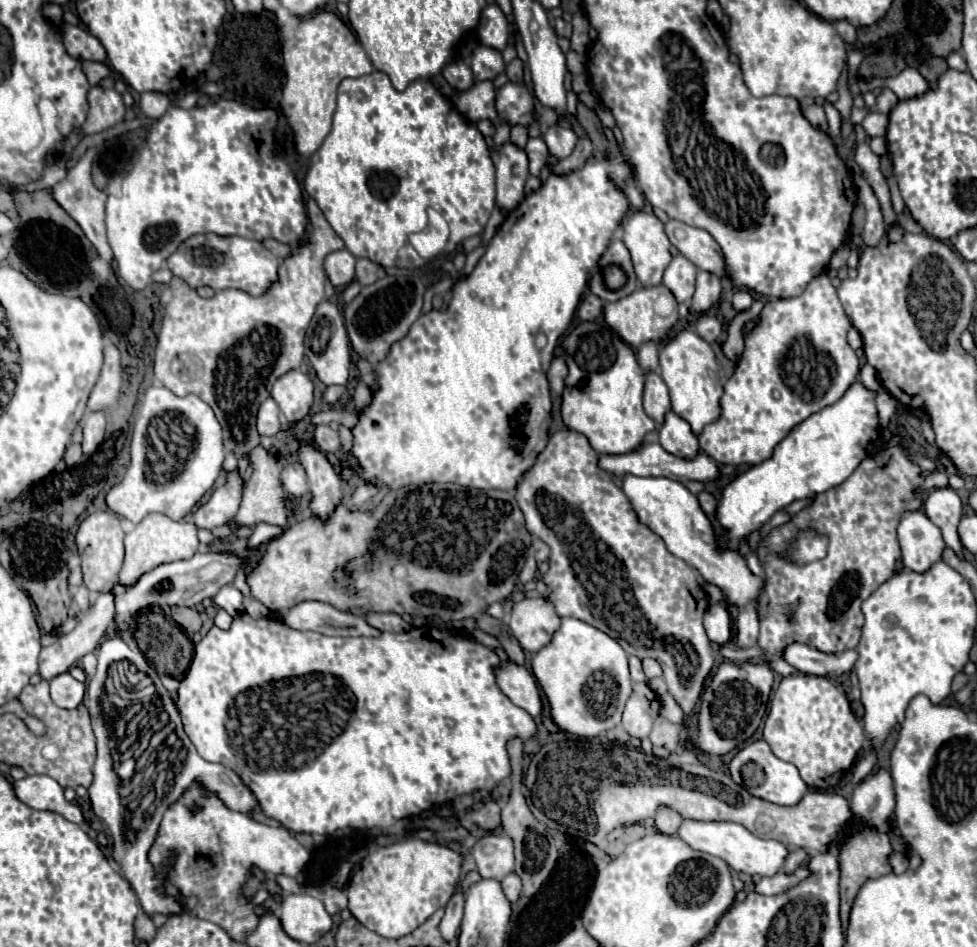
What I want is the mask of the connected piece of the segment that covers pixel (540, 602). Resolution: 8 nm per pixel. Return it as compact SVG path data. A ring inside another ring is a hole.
M524 598L512 606L510 630L526 652L536 654L544 648L556 628L560 628L560 616L548 598Z

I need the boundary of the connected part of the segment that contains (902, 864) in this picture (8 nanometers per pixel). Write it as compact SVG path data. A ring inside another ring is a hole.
M892 852L892 856L888 856L888 864L892 864L892 872L894 874L902 874L908 870L908 856L902 852Z

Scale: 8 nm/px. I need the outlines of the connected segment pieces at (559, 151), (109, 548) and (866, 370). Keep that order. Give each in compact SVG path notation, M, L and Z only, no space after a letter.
M552 126L544 134L544 142L548 146L548 152L554 158L568 158L578 142L578 136L574 134L572 128L562 128L562 126Z
M94 512L80 522L76 532L76 548L82 558L82 578L90 592L102 592L120 572L124 562L124 532L116 518L108 512Z
M864 364L864 366L860 368L858 380L860 380L866 388L870 388L870 390L878 390L878 388L882 386L882 384L880 384L878 374L876 374L876 372L874 372L874 368L872 368L872 366L868 366L868 364Z

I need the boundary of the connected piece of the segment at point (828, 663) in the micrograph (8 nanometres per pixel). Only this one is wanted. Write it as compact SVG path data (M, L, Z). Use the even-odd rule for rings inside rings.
M792 642L784 648L782 658L798 672L814 676L840 676L848 672L856 662L856 650L844 650L842 654L826 654L810 648L802 642Z

